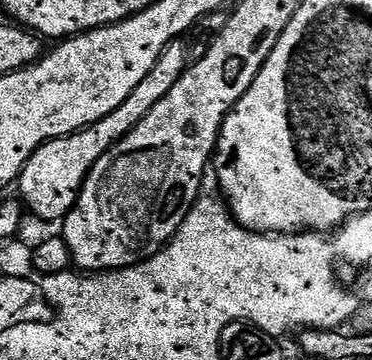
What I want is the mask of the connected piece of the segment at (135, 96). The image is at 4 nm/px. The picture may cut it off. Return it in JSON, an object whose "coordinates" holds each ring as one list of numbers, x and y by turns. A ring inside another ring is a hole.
{"coordinates":[[180,38,170,43,169,48,161,54,159,61,151,69,151,73,147,73,147,77,143,77,143,81,135,85,131,97,127,97,127,101,123,101,119,109,115,109,92,127,86,127,84,131,77,131,63,139,52,139,30,157,19,180,19,199,28,210,30,207,45,223,60,224,64,220,76,205,81,190,85,188,89,171,118,141,127,137,151,113,151,109,155,109,155,105,159,105,159,101,163,101,167,93,171,93,171,89,175,89,179,77,183,77,183,73,191,66,189,47,185,42,184,38]]}

